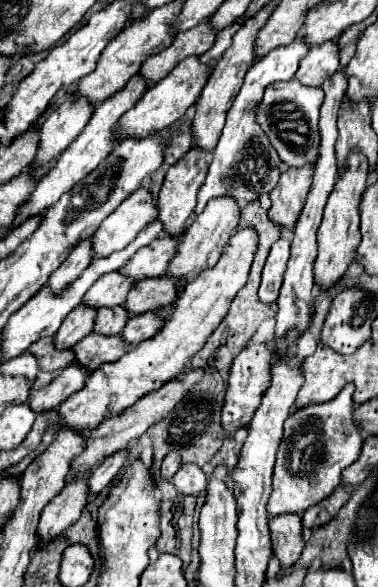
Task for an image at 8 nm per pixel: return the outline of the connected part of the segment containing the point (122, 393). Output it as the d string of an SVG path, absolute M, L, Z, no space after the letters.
M248 226L246 230L236 230L236 234L224 246L224 252L216 266L202 270L192 282L184 286L182 294L176 300L174 314L166 320L160 334L140 342L138 348L128 350L120 360L98 366L88 378L86 386L72 394L58 408L62 414L62 426L66 424L76 430L96 428L100 422L104 422L104 418L120 414L120 410L132 406L132 402L136 402L144 394L158 390L164 382L182 372L184 366L190 368L192 356L204 346L212 330L216 330L216 326L226 316L230 302L234 300L238 290L246 284L256 254L256 244L258 236L252 226Z

